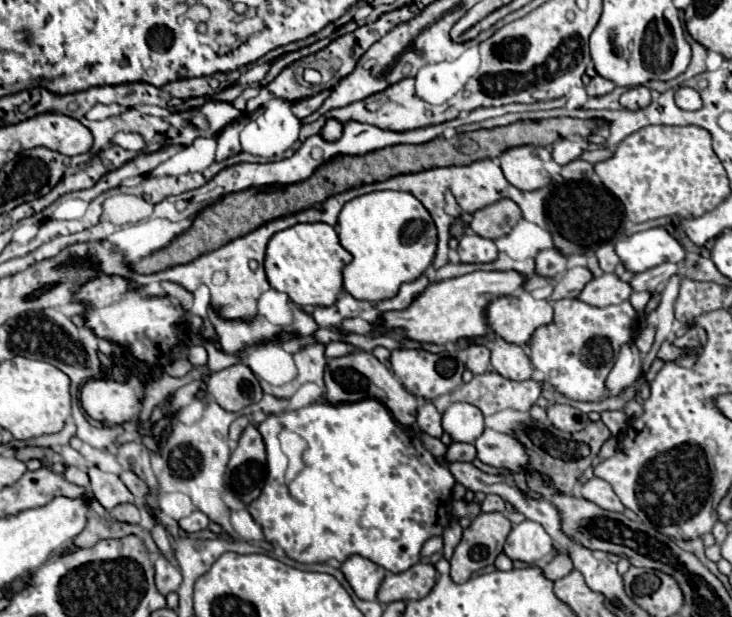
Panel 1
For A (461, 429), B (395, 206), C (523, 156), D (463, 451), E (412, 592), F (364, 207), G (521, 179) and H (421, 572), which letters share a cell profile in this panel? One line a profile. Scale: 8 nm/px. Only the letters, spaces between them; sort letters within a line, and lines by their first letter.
A
B F
C G
D
E H

